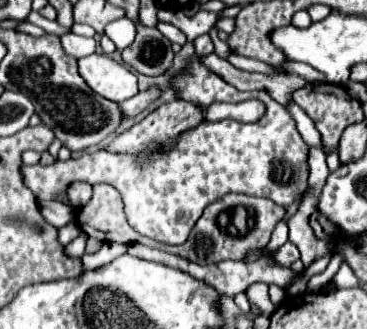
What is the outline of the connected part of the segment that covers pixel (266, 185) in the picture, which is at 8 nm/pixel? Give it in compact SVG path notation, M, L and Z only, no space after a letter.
M196 54L188 58L186 70L176 74L170 84L178 98L202 108L208 108L214 100L238 104L256 98L264 102L266 112L252 124L236 122L232 118L220 122L204 120L198 128L184 132L170 152L142 156L138 160L126 154L96 150L50 166L40 162L22 166L26 186L38 200L56 200L60 194L66 194L72 182L88 182L90 186L110 184L122 196L128 224L142 236L162 244L184 244L190 228L202 216L202 210L228 192L264 196L284 208L304 194L308 186L308 146L296 130L296 122L288 110L274 102L268 92L238 92L210 72Z

